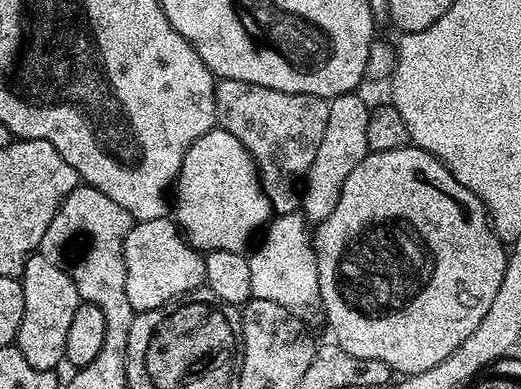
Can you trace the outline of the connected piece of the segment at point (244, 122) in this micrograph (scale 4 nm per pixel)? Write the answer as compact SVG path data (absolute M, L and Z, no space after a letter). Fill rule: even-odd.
M218 79L216 86L217 124L223 130L227 130L227 134L235 134L235 138L239 138L239 142L243 142L243 146L251 154L253 163L257 165L261 186L265 190L265 195L269 197L270 209L279 216L298 211L302 190L299 181L309 171L311 162L315 162L315 154L319 154L319 142L323 142L323 130L327 130L329 101L315 94L271 90L255 82Z

